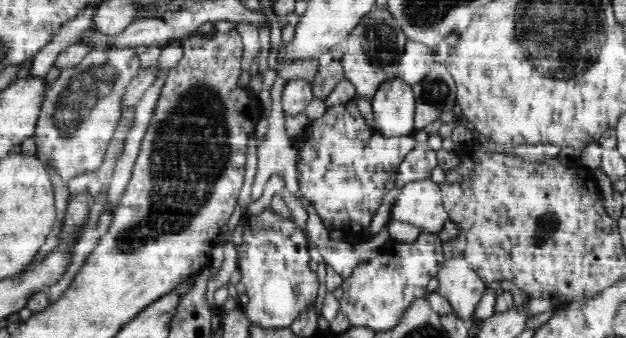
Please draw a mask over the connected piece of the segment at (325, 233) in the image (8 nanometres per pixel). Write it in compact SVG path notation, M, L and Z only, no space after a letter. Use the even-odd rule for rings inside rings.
M308 199L306 211L308 214L308 232L312 236L312 242L322 254L323 261L326 261L323 264L328 263L325 265L333 267L342 277L348 277L357 265L380 255L391 242L388 227L385 225L380 233L372 239L367 239L368 243L360 242L360 245L342 243L343 236L336 237L336 233L328 230L322 221L315 201Z

